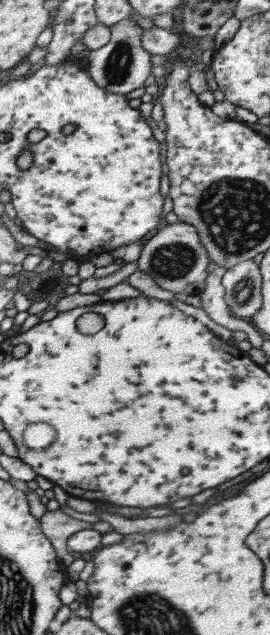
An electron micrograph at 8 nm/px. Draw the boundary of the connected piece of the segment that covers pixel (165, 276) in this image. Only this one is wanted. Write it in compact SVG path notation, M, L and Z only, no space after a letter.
M178 221L170 224L156 233L144 245L141 256L137 260L138 269L146 272L164 290L198 295L205 285L210 257L200 241L198 231L194 226Z

